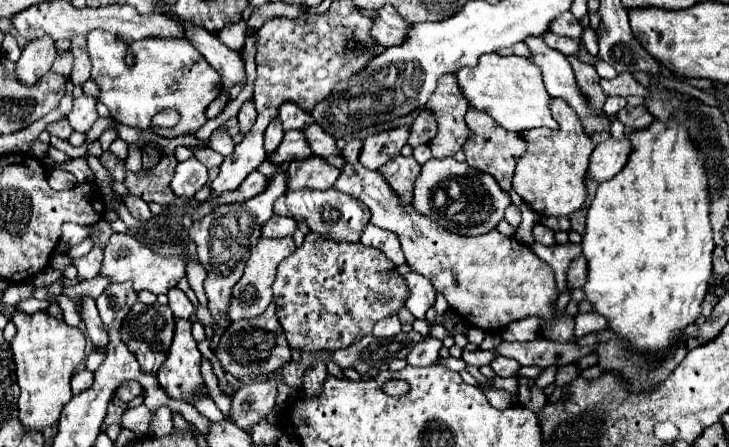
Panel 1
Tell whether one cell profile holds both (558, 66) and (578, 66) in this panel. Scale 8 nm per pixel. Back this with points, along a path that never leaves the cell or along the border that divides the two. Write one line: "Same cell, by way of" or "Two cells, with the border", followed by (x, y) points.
Two cells, with the border (567, 56), (567, 61), (572, 65), (575, 77), (577, 78), (579, 89), (590, 99), (597, 113), (604, 113)

